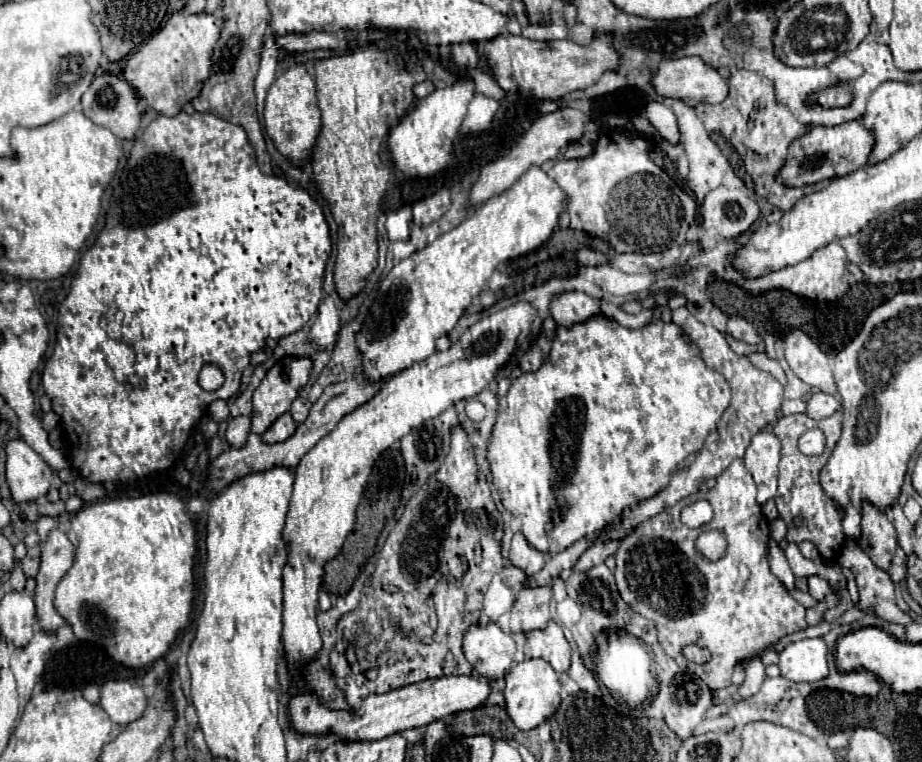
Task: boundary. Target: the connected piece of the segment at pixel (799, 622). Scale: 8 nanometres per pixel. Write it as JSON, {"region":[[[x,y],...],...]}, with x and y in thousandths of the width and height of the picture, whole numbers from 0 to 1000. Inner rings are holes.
{"region":[[[796,602],[790,610],[790,615],[777,626],[777,636],[770,644],[738,655],[731,665],[722,665],[720,671],[716,671],[707,681],[694,686],[672,713],[670,726],[666,728],[668,731],[666,757],[668,757],[668,768],[670,768],[670,776],[672,776],[675,786],[683,794],[683,799],[688,799],[690,804],[694,804],[694,807],[698,807],[698,810],[703,810],[705,815],[711,818],[714,839],[716,839],[716,846],[720,849],[720,854],[729,865],[733,865],[735,870],[742,870],[759,891],[764,891],[764,896],[770,904],[790,902],[796,873],[800,867],[816,862],[826,849],[833,849],[833,846],[842,844],[850,833],[857,833],[857,831],[863,831],[863,828],[876,823],[874,815],[872,815],[872,797],[855,778],[855,773],[835,749],[833,710],[835,710],[835,694],[833,694],[831,678],[826,676],[824,663],[820,660],[818,629],[813,626],[813,621],[809,621],[809,613],[805,610],[805,602]],[[755,655],[768,655],[772,660],[774,681],[770,684],[770,689],[761,689],[757,694],[746,694],[738,686],[738,671],[740,671],[740,665],[744,665],[746,660],[753,660]],[[770,694],[783,697],[787,710],[790,710],[787,728],[779,736],[768,736],[766,731],[761,731],[755,723],[755,705],[764,697],[770,697]],[[722,710],[731,713],[740,723],[740,728],[748,731],[753,739],[744,731],[735,731],[735,720],[727,720],[727,739],[720,741],[720,736],[714,734],[714,728],[722,728],[722,723],[720,723]],[[746,844],[768,849],[768,854],[772,857],[772,865],[764,873],[748,870],[740,860],[740,852]]]}

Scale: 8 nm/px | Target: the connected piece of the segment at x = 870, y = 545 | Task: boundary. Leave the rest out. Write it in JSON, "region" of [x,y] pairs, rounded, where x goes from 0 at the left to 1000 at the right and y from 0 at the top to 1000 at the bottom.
{"region":[[[937,660],[935,707],[931,715],[948,736],[948,741],[952,741],[959,749],[965,744],[970,723],[974,718],[967,686],[961,681],[957,671],[952,671],[944,660]]]}

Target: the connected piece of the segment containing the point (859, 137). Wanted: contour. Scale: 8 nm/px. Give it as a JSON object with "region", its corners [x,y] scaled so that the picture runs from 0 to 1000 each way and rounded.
{"region":[[[922,159],[907,167],[881,167],[876,175],[857,188],[852,211],[842,227],[842,238],[850,245],[872,245],[885,243],[896,235],[915,232],[939,217],[946,193],[948,180],[933,159]]]}

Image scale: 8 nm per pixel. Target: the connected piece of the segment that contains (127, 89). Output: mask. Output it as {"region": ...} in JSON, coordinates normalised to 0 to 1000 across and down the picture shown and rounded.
{"region":[[[108,98],[104,101],[95,119],[89,125],[89,143],[91,143],[91,151],[95,156],[100,156],[104,164],[111,164],[115,169],[119,169],[126,180],[130,182],[143,182],[148,175],[150,175],[150,167],[152,167],[152,143],[150,143],[150,127],[148,127],[148,119],[130,101],[126,98]]]}

